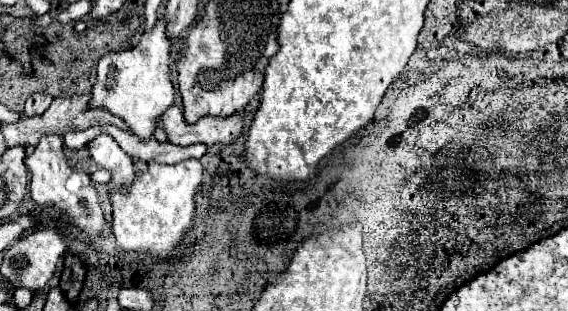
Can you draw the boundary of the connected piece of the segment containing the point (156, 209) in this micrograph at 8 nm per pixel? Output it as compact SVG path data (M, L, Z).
M185 160L181 164L147 164L147 172L137 172L135 182L129 194L111 194L113 202L113 224L111 230L115 234L117 248L125 254L149 254L153 262L167 262L173 258L173 252L181 246L181 240L187 232L193 230L195 224L195 192L201 184L203 168L199 160Z

